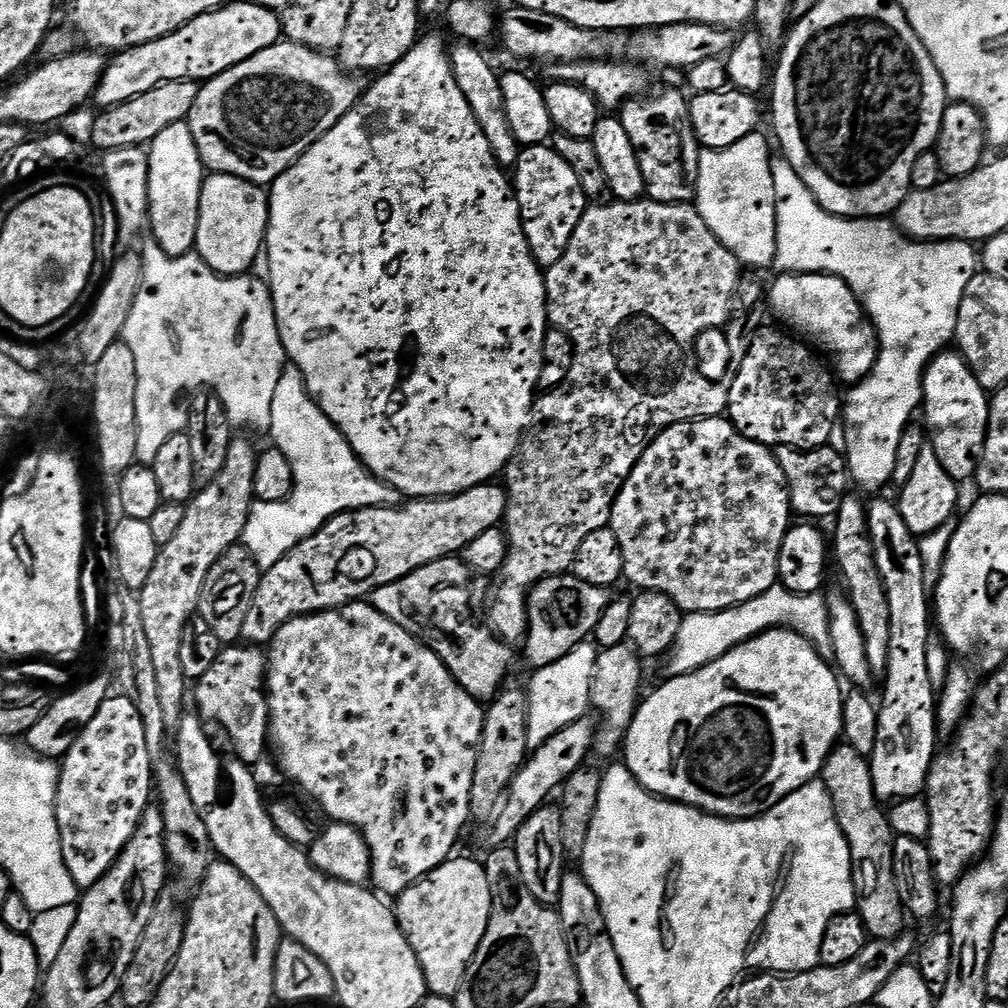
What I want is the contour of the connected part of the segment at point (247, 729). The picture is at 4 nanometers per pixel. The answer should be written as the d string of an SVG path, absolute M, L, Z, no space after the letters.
M224 646L218 654L218 662L202 674L200 680L194 684L194 700L196 696L195 711L205 721L217 724L228 735L232 748L237 752L239 759L244 762L252 762L256 752L269 747L268 742L268 697L266 695L266 681L268 679L268 657L265 649L260 646Z

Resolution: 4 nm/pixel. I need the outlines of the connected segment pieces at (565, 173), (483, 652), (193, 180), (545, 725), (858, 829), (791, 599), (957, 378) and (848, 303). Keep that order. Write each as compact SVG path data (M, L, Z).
M534 144L521 151L514 169L514 191L526 242L537 264L547 270L566 254L566 246L570 246L570 238L574 238L574 230L578 230L590 201L573 168L548 144Z
M459 555L447 556L406 574L406 578L390 586L382 586L374 590L370 602L379 612L386 614L386 618L398 622L402 630L413 632L426 647L434 650L434 654L442 658L446 670L450 670L450 674L456 679L458 686L466 690L466 694L481 702L491 702L495 700L497 692L505 687L504 679L512 668L512 652L505 641L487 627L480 628L479 622L476 621L476 616L472 613L472 579L474 579L472 569L464 564Z
M185 122L166 126L158 138L147 145L148 165L148 219L147 227L152 227L151 239L162 251L171 256L189 255L196 247L196 235L198 234L198 210L202 198L202 186L206 169L202 158L198 154L198 146L194 142L194 134L190 134L190 126Z
M585 642L574 646L574 650L558 658L558 662L550 662L550 666L542 666L531 673L532 681L526 684L529 749L535 750L554 738L558 730L570 726L570 722L578 722L578 718L589 715L592 702L590 686L594 678L597 651L595 643Z
M847 742L841 743L833 748L832 753L826 758L822 779L824 788L832 799L838 826L850 846L852 881L856 887L856 908L862 922L869 937L892 940L905 931L906 913L894 878L896 836L888 821L887 811L878 806L869 757L860 756L858 750L851 748Z
M778 582L766 594L758 594L758 598L750 598L750 602L742 602L733 608L721 612L689 612L682 622L682 630L678 630L676 644L667 653L669 677L685 676L734 650L742 642L771 628L789 628L799 636L805 636L816 648L818 655L829 662L835 661L834 642L830 642L830 618L828 602L820 592L814 594L794 594L786 590Z
M955 351L941 352L924 372L922 420L930 437L930 447L938 454L938 462L942 462L942 470L954 481L971 481L975 477L988 433L989 403L989 393L974 378L963 356Z
M820 272L780 274L777 277L772 288L770 284L767 289L766 304L772 307L773 314L781 320L779 323L807 341L813 349L823 353L835 375L843 383L845 380L845 385L851 386L865 380L872 373L880 340L876 337L876 327L865 314L850 286L846 286L842 278L823 276Z

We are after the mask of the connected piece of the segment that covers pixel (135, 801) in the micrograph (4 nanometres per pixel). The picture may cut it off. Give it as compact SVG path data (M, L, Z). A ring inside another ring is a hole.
M123 694L109 695L60 764L56 817L62 858L77 888L94 886L112 869L153 796L151 760L137 707Z

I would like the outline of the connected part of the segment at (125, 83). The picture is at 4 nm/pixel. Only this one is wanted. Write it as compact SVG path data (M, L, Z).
M228 2L223 8L215 8L213 12L194 18L169 36L146 42L137 48L125 48L123 52L113 55L96 88L94 100L105 110L130 102L146 94L146 90L154 90L171 80L207 82L246 62L246 58L254 58L254 54L281 43L281 40L280 17L273 9L263 8L254 2Z

